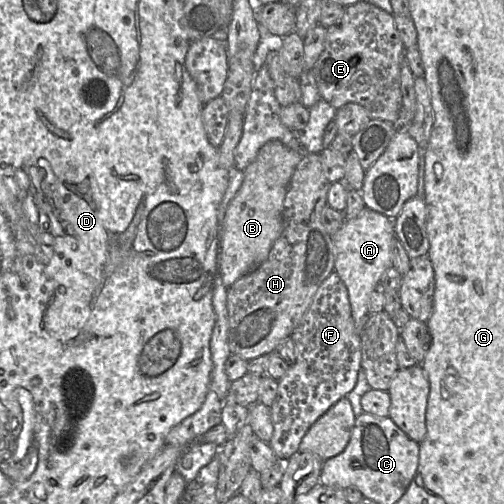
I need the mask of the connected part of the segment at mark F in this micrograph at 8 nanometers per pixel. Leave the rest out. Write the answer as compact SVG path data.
M336 271L322 282L313 300L291 335L296 347L296 361L278 381L277 396L270 407L274 431L270 442L275 455L286 462L299 450L309 428L339 399L347 396L356 385L361 368L361 337L351 314L348 290Z

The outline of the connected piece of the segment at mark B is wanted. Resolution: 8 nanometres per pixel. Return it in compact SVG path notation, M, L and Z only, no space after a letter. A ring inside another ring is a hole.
M271 140L244 170L244 180L228 204L224 225L219 229L218 271L226 287L257 269L268 257L283 229L283 204L291 177L305 153Z

